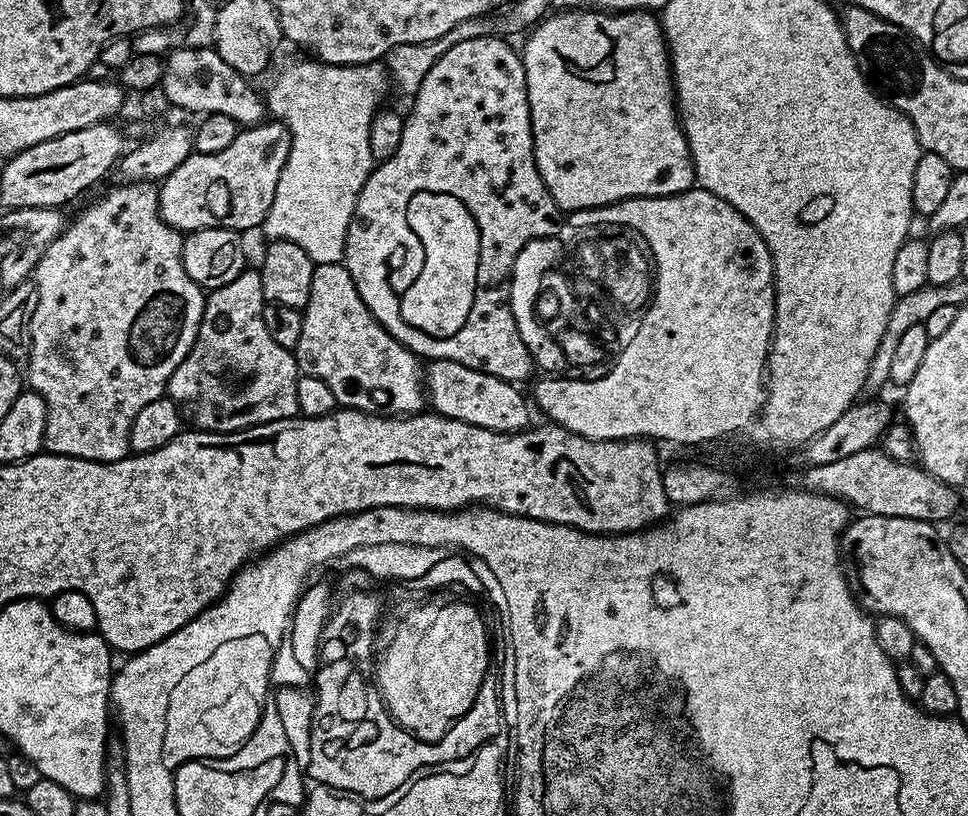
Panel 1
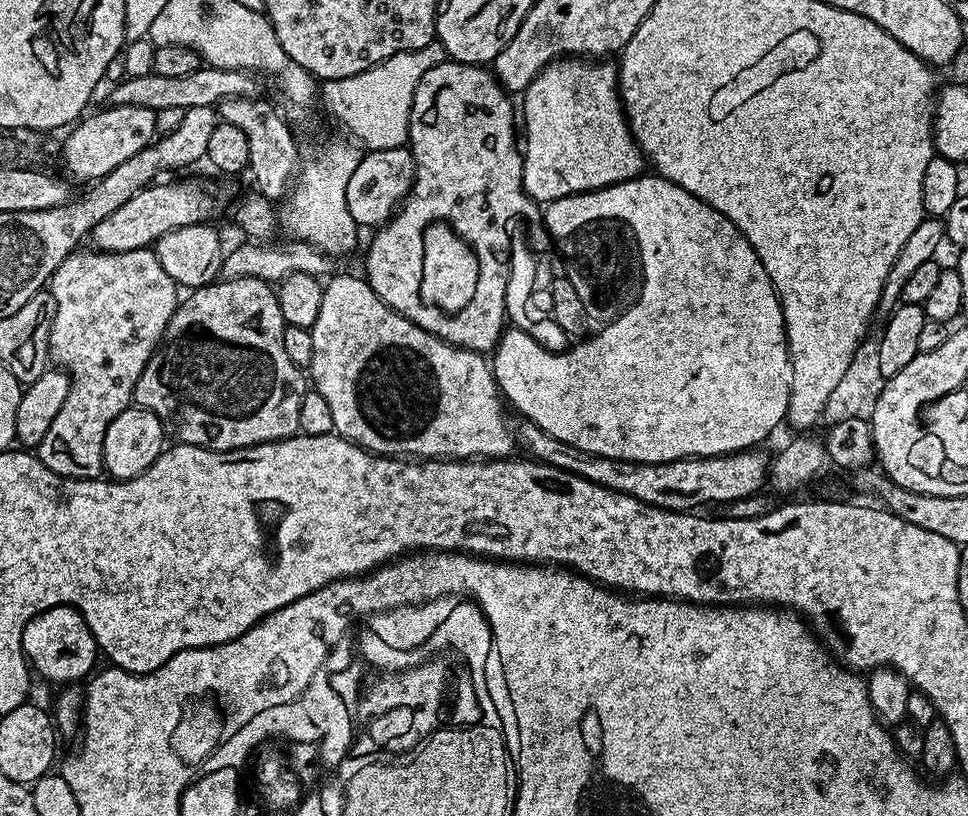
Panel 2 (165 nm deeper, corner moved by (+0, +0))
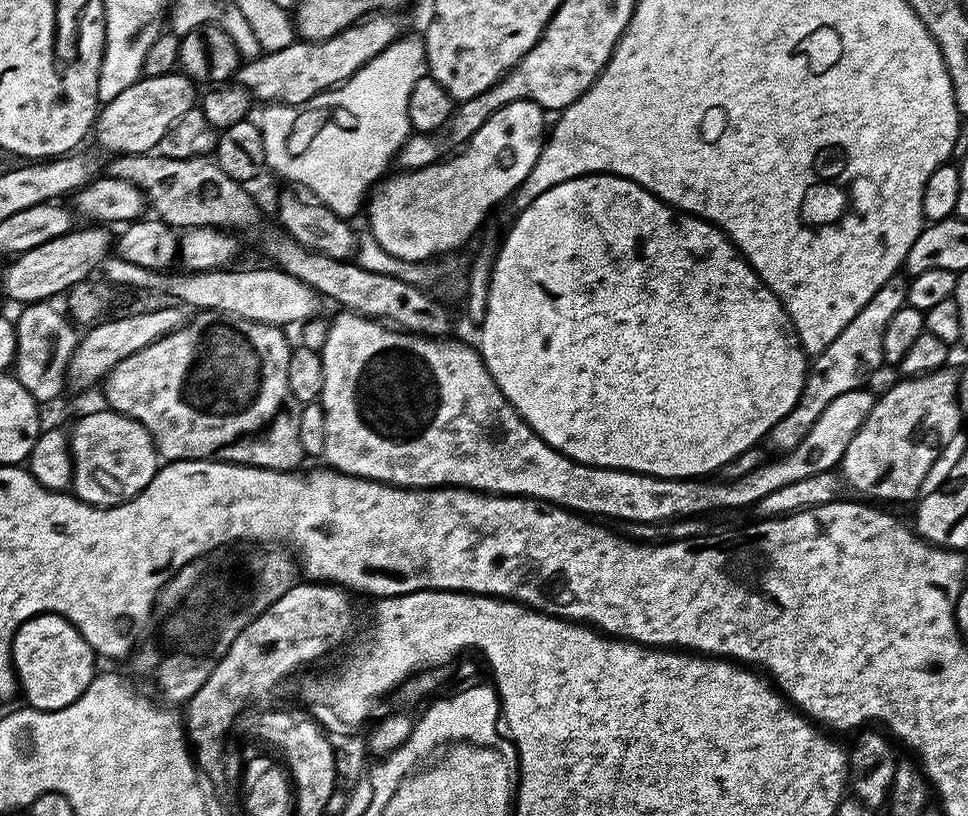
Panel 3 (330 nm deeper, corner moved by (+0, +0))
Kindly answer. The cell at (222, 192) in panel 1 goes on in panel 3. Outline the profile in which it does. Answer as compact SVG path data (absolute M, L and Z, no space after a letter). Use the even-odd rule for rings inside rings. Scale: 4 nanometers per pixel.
M88 226L71 230L62 237L44 242L40 246L17 255L12 265L4 272L4 292L12 300L17 300L17 305L27 306L51 301L52 296L67 293L69 289L87 281L99 269L104 261L106 249L104 249L103 227Z

